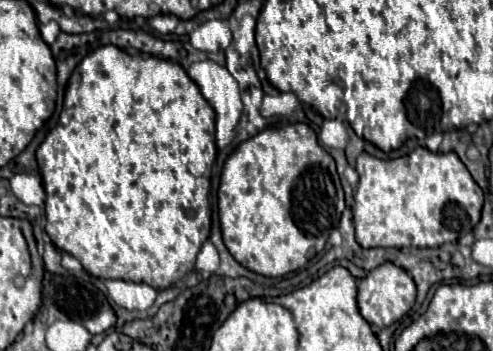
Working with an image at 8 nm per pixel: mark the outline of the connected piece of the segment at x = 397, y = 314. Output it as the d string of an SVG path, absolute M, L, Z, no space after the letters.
M384 262L382 266L368 272L366 278L358 284L358 308L362 318L374 326L374 328L386 328L392 326L396 320L400 320L414 304L416 300L416 284L410 278L410 274L392 262Z

